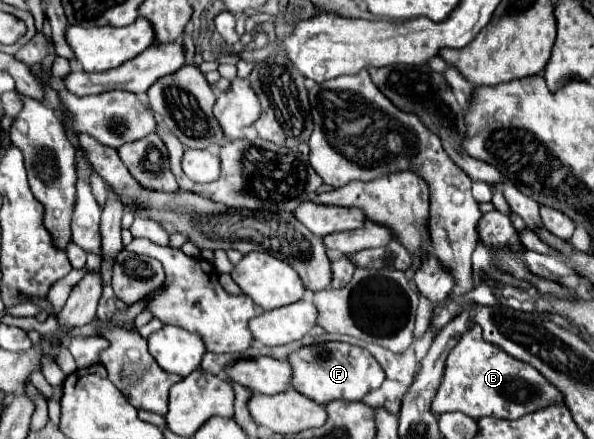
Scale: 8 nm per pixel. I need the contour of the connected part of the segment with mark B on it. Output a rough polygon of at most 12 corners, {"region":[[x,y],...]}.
{"region":[[462,334],[432,412],[518,420],[562,402],[536,368]]}

